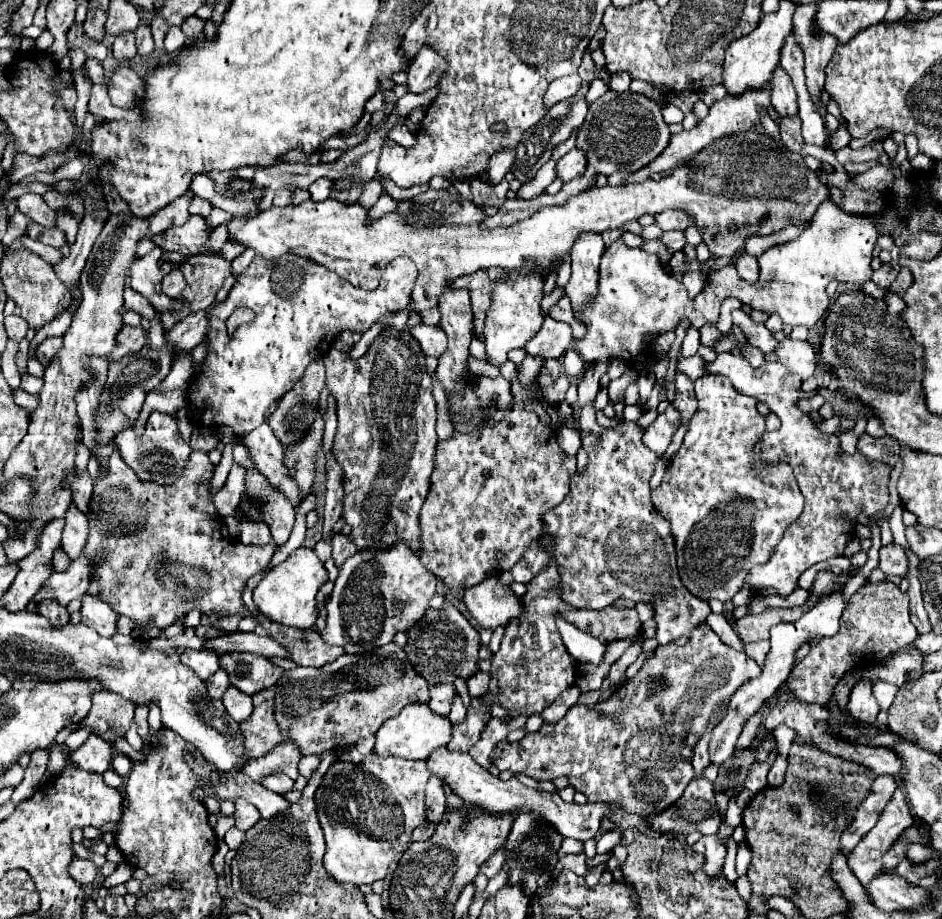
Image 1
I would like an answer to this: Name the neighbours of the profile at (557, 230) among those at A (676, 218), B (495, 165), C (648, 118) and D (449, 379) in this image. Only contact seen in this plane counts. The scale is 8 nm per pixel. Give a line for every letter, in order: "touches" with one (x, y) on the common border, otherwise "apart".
A: touches (677, 210)
B: apart
C: touches (573, 195)
D: touches (441, 293)

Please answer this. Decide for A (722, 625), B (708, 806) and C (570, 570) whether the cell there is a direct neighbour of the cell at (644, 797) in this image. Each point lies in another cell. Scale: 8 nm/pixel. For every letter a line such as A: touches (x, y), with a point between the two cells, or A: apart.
A: touches (722, 640)
B: touches (673, 804)
C: touches (695, 627)

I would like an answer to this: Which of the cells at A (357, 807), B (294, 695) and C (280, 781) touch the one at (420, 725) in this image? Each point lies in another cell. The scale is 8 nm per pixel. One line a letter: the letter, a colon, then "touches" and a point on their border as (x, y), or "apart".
A: touches (397, 756)
B: touches (398, 714)
C: apart

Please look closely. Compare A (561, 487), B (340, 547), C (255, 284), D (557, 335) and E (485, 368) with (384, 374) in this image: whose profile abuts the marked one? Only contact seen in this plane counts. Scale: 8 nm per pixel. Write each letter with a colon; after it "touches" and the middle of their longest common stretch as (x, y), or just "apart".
A: touches (425, 498)
B: touches (353, 543)
C: touches (325, 350)
D: apart
E: apart

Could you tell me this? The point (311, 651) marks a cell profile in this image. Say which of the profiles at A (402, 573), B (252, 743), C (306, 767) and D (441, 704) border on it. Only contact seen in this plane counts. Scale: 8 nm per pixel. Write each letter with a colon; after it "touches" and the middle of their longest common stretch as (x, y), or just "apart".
A: touches (332, 643)
B: apart
C: apart
D: apart

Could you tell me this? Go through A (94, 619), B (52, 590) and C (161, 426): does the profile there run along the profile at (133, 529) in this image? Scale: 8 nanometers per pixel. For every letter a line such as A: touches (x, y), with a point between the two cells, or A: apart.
A: touches (103, 602)
B: touches (89, 578)
C: touches (151, 480)

